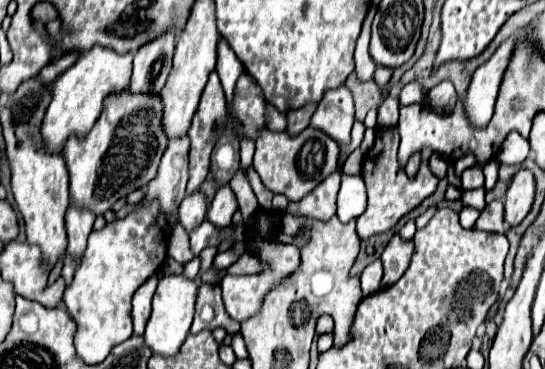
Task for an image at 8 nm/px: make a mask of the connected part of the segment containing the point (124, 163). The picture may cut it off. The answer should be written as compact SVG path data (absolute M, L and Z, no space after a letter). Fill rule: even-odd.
M118 93L116 97L108 97L104 105L104 113L92 127L92 131L84 139L70 137L66 141L66 147L62 151L66 169L70 175L70 201L76 203L78 207L90 209L94 215L106 213L120 197L126 197L128 193L146 187L158 171L160 157L168 145L168 139L164 137L164 131L160 129L160 97L148 97L144 93L134 95L134 93Z

